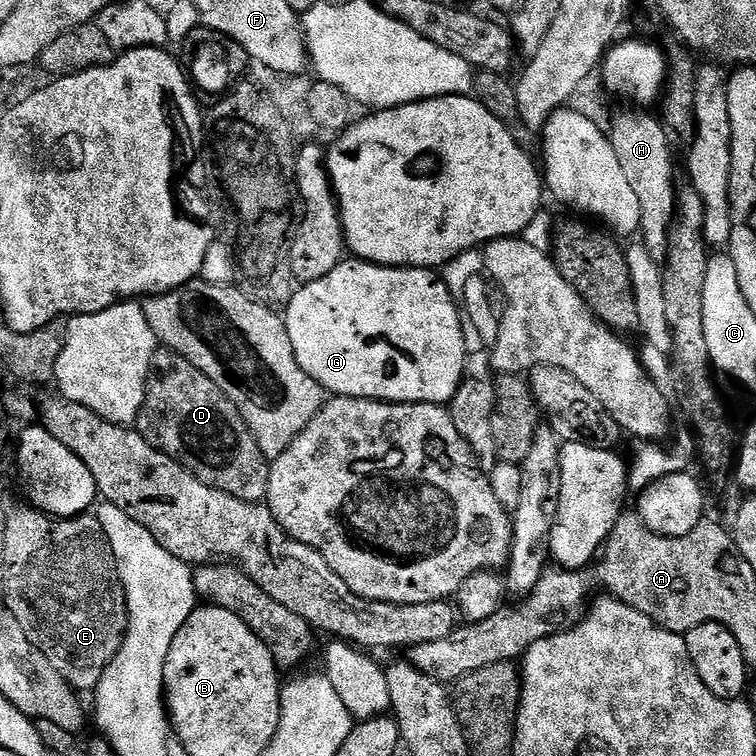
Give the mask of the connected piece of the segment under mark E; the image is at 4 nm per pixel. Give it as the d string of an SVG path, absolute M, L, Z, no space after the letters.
M13 511L8 517L8 525L6 526L6 586L2 589L2 596L8 603L7 615L16 620L18 626L22 626L22 630L26 630L26 638L30 638L30 642L34 642L34 646L38 646L38 650L42 650L42 654L46 654L50 666L54 666L54 670L58 670L58 674L62 674L62 678L66 678L73 688L77 690L83 690L83 688L95 689L96 683L99 682L106 670L106 666L110 666L110 662L114 662L114 658L120 652L124 635L128 629L128 603L126 602L124 587L120 581L120 571L116 565L114 550L95 515L85 514L71 516L65 520L57 520L44 515L43 512L27 511Z

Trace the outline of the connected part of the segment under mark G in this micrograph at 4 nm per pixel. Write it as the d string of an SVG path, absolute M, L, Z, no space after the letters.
M345 258L338 267L330 270L330 274L326 274L326 278L318 278L318 282L310 282L309 284L297 287L292 293L292 299L286 305L283 317L286 330L290 334L290 346L294 346L294 354L298 358L298 366L302 366L302 370L306 370L306 374L310 374L310 378L314 378L314 382L321 384L325 393L332 396L349 396L359 400L380 400L383 404L438 404L444 406L452 401L454 394L466 379L466 373L464 373L464 326L466 330L466 324L462 319L462 312L458 307L457 297L452 295L452 291L446 287L443 279L435 271L426 268L386 268L383 264L370 264L368 261L359 258Z

